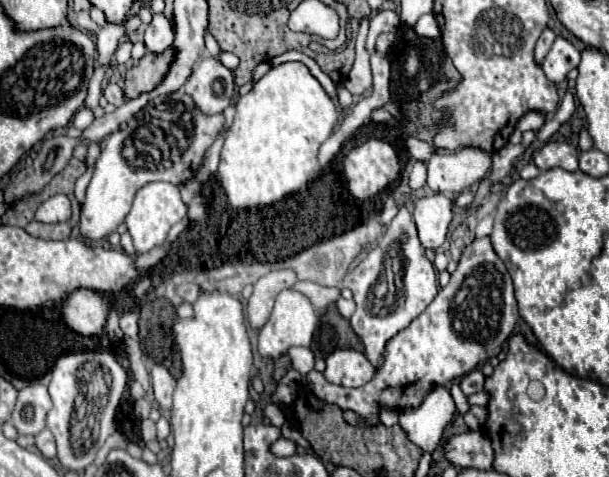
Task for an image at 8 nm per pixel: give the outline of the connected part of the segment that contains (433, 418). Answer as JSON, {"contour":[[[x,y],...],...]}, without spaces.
{"contour":[[[443,387],[427,393],[425,401],[417,409],[407,409],[399,413],[399,425],[417,447],[433,453],[443,445],[445,425],[455,413],[455,401],[451,393]]]}

